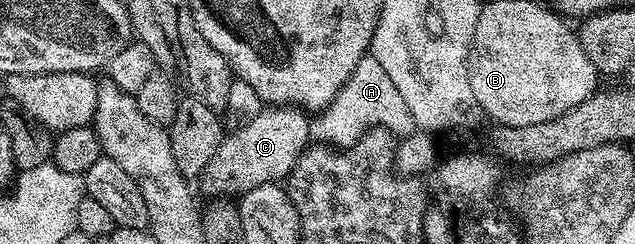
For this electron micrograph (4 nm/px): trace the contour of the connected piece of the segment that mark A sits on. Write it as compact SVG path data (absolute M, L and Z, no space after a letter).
M371 53L359 59L354 73L347 79L346 85L335 95L334 101L309 124L309 138L316 143L344 150L350 148L375 127L390 131L398 139L415 134L417 130L413 114L395 88L386 69L379 64Z

